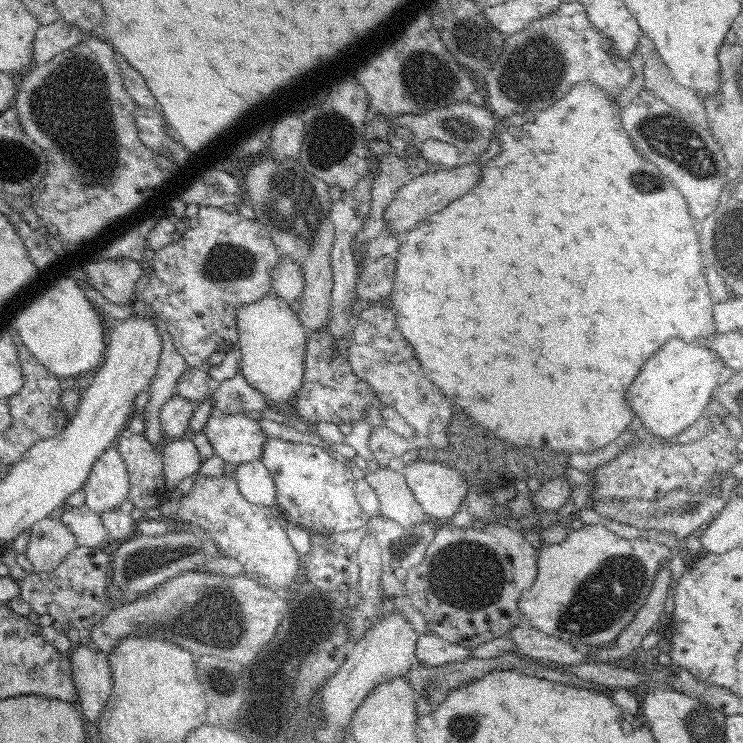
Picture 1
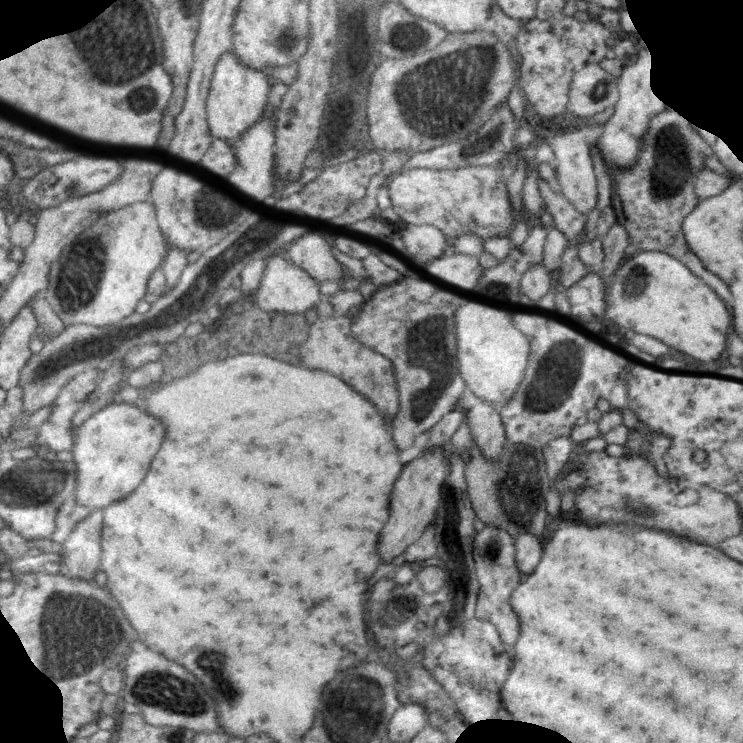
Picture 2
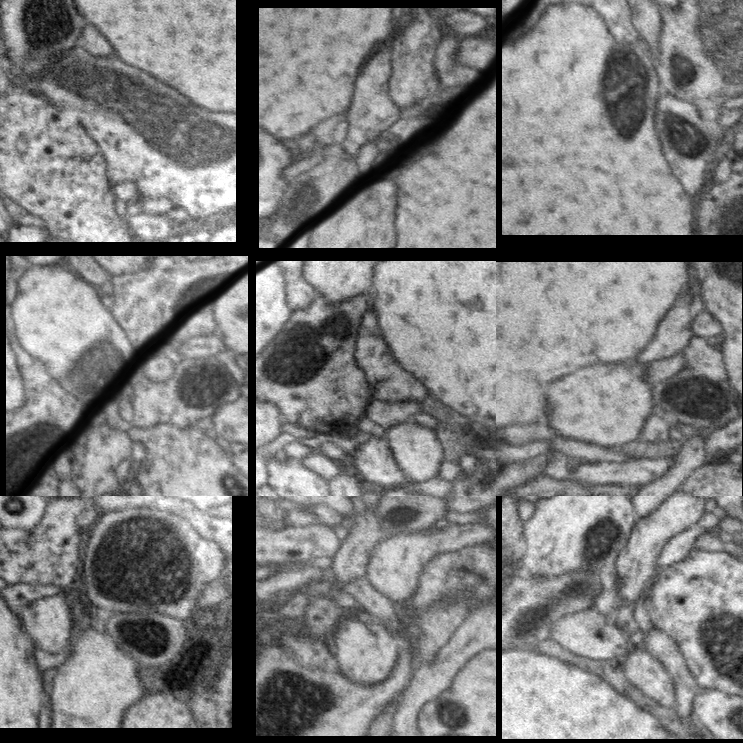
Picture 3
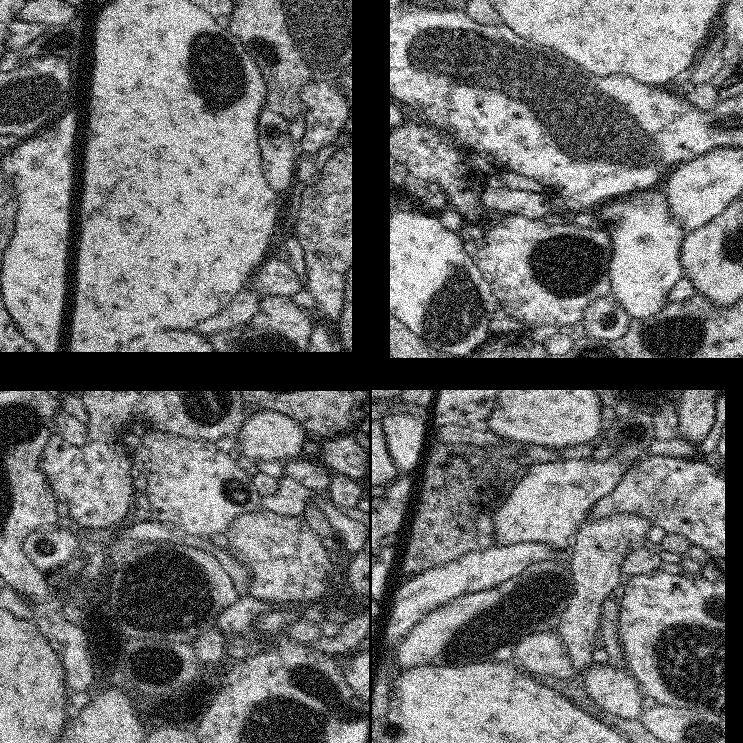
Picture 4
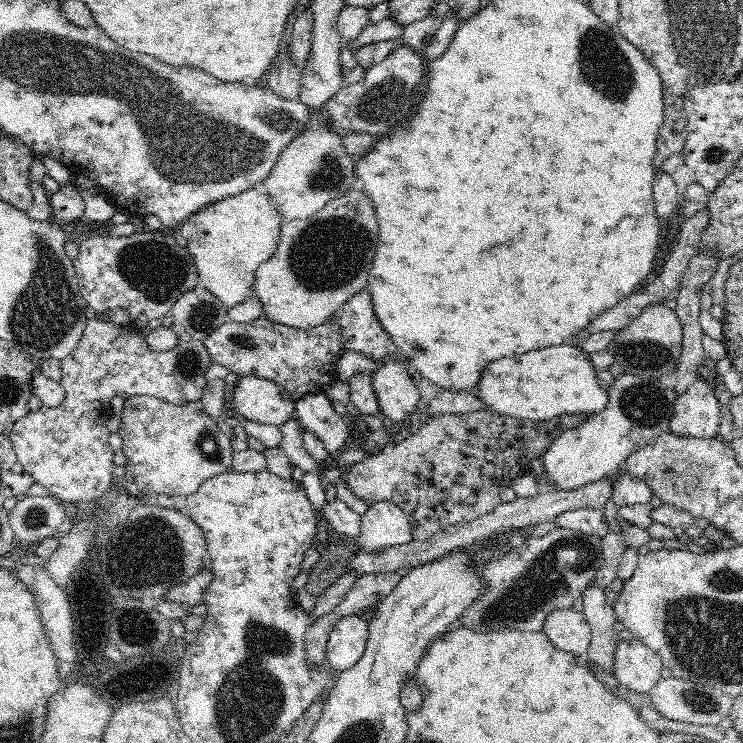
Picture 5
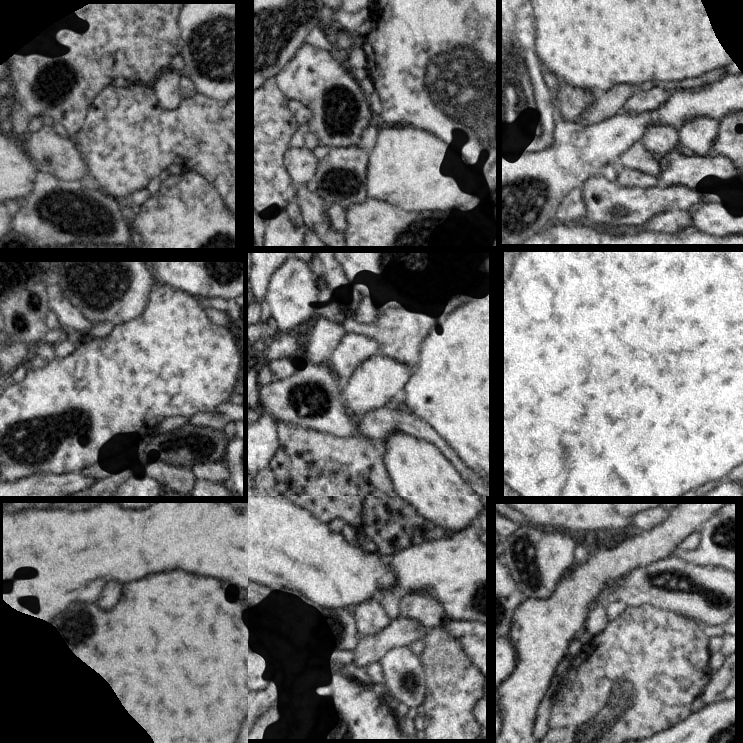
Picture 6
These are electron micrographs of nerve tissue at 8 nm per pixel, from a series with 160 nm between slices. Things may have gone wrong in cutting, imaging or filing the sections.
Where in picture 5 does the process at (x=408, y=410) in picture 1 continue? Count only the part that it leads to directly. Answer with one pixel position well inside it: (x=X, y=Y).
(x=362, y=332)

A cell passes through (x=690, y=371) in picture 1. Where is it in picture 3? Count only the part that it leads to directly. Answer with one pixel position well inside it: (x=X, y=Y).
(x=607, y=405)

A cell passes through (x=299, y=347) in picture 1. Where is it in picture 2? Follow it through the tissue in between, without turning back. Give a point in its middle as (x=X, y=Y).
(x=491, y=356)

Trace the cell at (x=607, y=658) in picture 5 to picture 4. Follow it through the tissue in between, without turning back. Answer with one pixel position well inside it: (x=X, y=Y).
(x=599, y=547)

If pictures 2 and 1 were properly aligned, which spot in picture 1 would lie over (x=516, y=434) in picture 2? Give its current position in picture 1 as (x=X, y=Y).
(x=257, y=231)

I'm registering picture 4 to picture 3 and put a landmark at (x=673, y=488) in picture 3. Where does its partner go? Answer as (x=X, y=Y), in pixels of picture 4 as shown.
(x=653, y=496)

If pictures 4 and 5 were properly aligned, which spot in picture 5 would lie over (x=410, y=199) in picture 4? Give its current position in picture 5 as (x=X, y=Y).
(x=17, y=213)

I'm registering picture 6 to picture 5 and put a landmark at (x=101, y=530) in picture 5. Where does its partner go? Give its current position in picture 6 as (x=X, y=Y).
(x=77, y=237)

